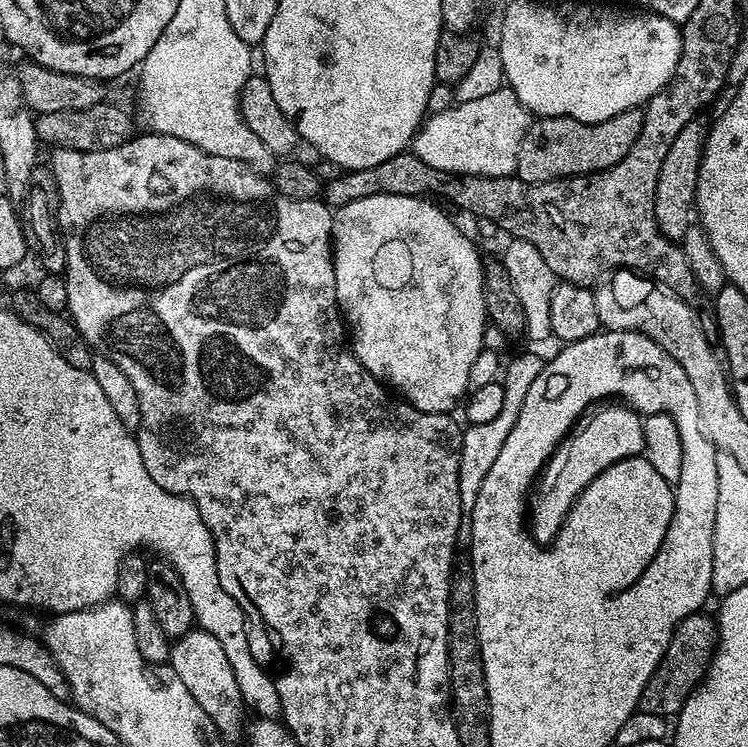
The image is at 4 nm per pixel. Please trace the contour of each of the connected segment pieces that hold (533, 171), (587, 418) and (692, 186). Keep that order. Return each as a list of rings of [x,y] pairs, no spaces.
[[[627,108],[622,114],[614,114],[614,118],[606,118],[606,122],[593,124],[578,122],[573,116],[542,116],[533,119],[518,150],[515,175],[527,184],[541,184],[551,180],[566,180],[569,176],[589,176],[592,172],[601,172],[622,162],[622,158],[630,154],[630,146],[638,142],[638,134],[642,134],[643,125],[644,113],[640,108]]]
[[[600,402],[572,425],[571,432],[556,445],[538,483],[530,496],[530,531],[532,539],[541,546],[552,543],[563,526],[564,519],[586,486],[607,467],[631,456],[639,457],[644,451],[641,413],[623,402]]]
[[[697,118],[686,122],[682,130],[678,130],[678,138],[674,138],[666,158],[662,162],[662,170],[658,170],[658,186],[654,190],[654,216],[662,234],[672,240],[683,241],[686,230],[697,223],[696,187],[700,177],[700,163],[704,157],[704,143],[708,140],[707,123]]]

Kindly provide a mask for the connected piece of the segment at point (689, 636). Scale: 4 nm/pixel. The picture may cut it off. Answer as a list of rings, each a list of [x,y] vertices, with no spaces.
[[[701,610],[682,618],[682,622],[670,638],[670,646],[666,646],[662,662],[658,662],[654,674],[650,674],[650,678],[646,680],[646,690],[642,690],[639,711],[672,718],[688,703],[688,699],[708,672],[708,663],[712,661],[712,655],[716,653],[718,624],[706,613],[707,611]]]

